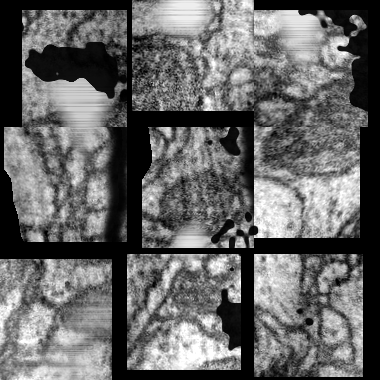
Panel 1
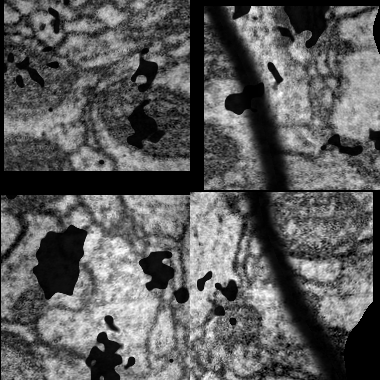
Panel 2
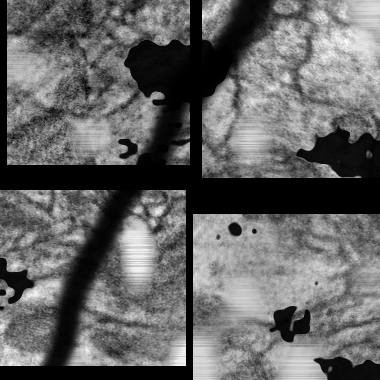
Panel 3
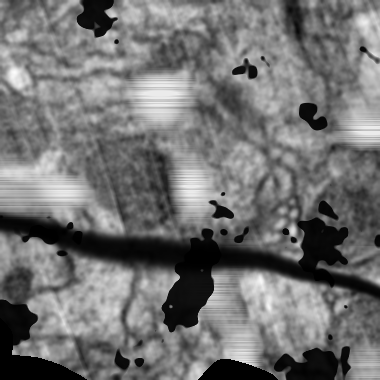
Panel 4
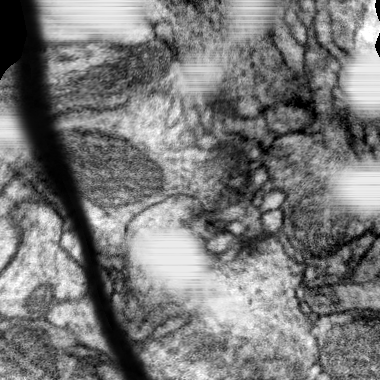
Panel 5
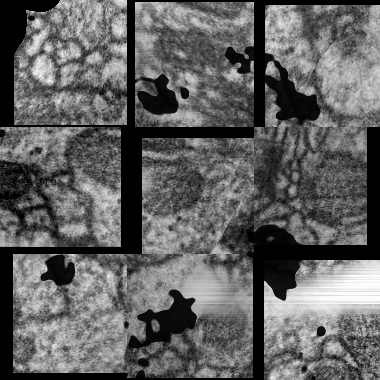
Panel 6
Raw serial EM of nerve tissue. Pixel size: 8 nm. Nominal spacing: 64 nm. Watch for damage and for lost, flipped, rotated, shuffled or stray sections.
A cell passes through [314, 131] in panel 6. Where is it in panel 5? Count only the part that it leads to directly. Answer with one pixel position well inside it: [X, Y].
[286, 118]

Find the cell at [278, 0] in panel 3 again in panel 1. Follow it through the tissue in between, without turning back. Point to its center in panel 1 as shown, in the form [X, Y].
[53, 354]

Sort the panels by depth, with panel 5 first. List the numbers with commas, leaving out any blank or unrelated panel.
5, 1, 2, 4, 6, 3

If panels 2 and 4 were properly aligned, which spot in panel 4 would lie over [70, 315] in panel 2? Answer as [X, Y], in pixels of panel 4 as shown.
[54, 294]

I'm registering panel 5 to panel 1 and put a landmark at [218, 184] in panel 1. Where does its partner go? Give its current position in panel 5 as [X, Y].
[305, 202]

